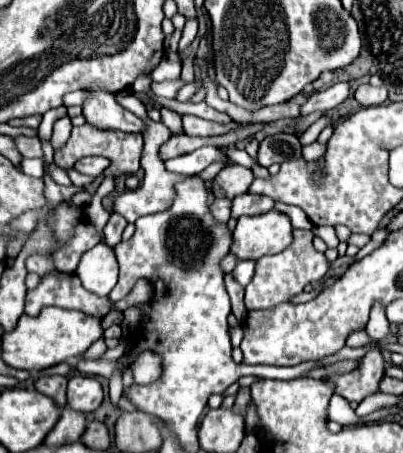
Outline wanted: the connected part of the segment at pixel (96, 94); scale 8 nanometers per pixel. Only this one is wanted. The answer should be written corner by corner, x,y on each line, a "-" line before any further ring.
88,88
86,100
82,104
86,122
102,126
102,128
114,128
122,132
134,132
142,134
146,130
146,122
134,116
132,112
124,110
112,92
104,88

